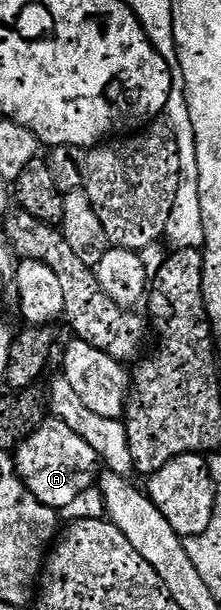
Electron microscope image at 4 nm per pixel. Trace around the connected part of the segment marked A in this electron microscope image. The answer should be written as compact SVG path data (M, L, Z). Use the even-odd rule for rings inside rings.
M48 419L34 434L17 446L16 464L18 475L28 491L55 511L61 511L72 503L82 491L99 480L100 460L97 452L92 449L68 423L59 419Z

